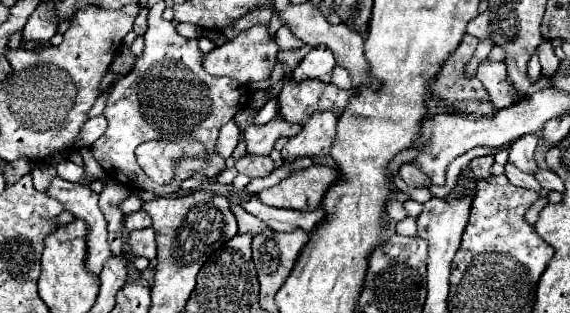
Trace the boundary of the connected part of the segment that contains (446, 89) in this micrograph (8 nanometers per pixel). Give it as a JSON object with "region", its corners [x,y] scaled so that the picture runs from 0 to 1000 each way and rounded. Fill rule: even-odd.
{"region":[[[818,109],[802,150],[802,169],[791,176],[774,233],[770,252],[756,272],[756,291],[763,316],[781,323],[784,335],[798,335],[802,323],[861,323],[854,310],[854,291],[844,284],[840,259],[830,259],[830,246],[816,246],[816,208],[823,201],[839,144],[839,125]]]}

